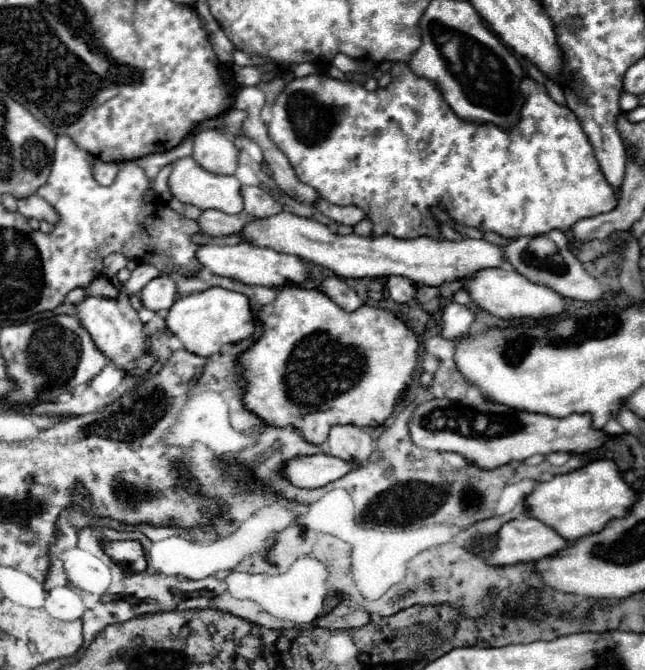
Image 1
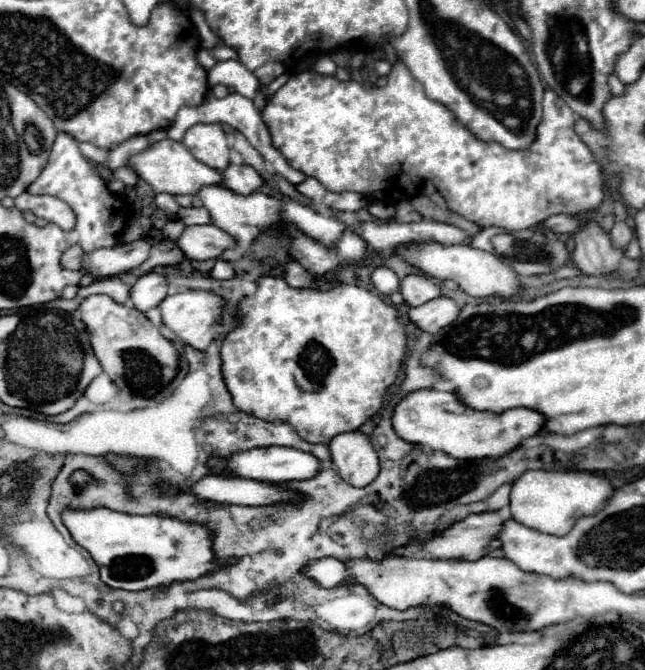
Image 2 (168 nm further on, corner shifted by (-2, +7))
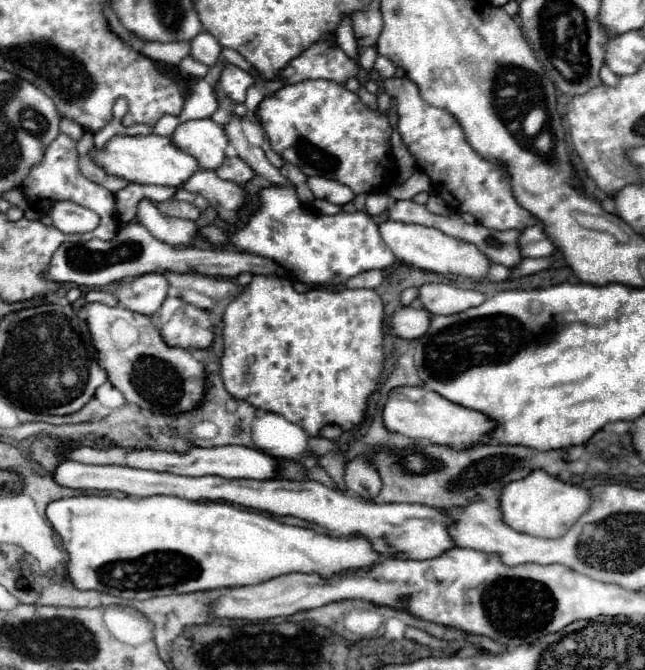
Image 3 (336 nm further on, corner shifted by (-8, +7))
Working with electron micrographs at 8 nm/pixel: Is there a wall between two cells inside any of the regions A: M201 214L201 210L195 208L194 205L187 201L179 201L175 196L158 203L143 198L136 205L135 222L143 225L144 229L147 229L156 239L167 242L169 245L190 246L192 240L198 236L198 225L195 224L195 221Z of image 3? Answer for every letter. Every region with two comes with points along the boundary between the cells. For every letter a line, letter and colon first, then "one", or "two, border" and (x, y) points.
A: two, border (157, 203), (157, 206), (169, 216), (186, 218), (194, 222)

